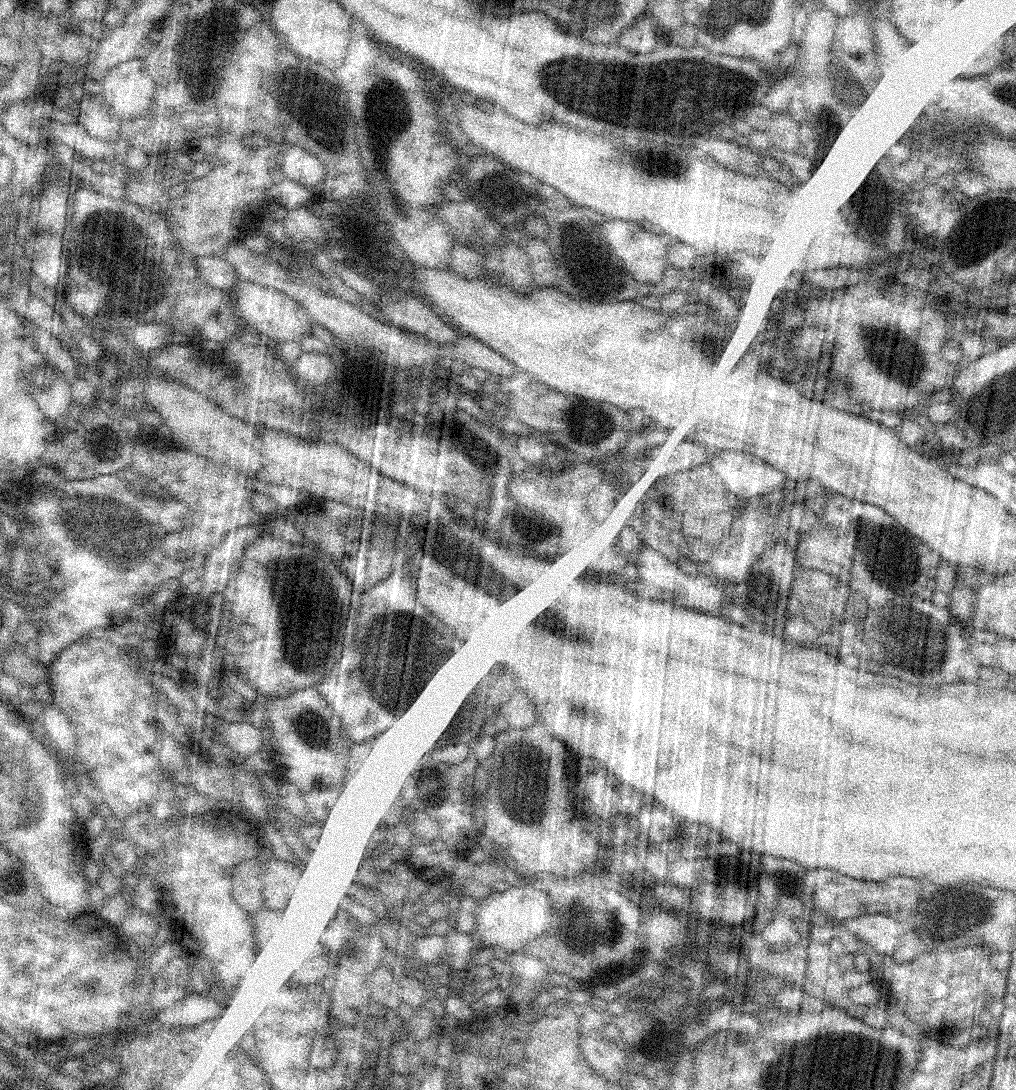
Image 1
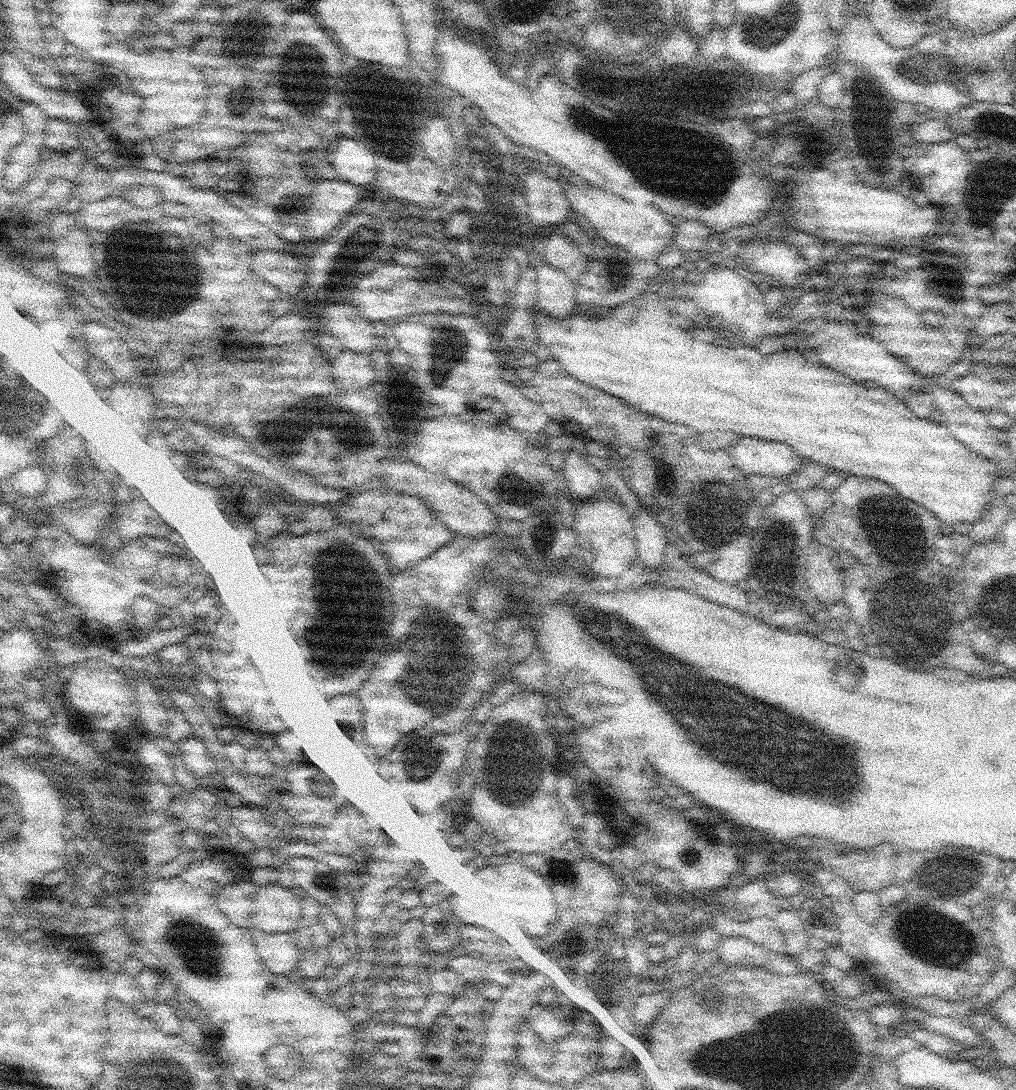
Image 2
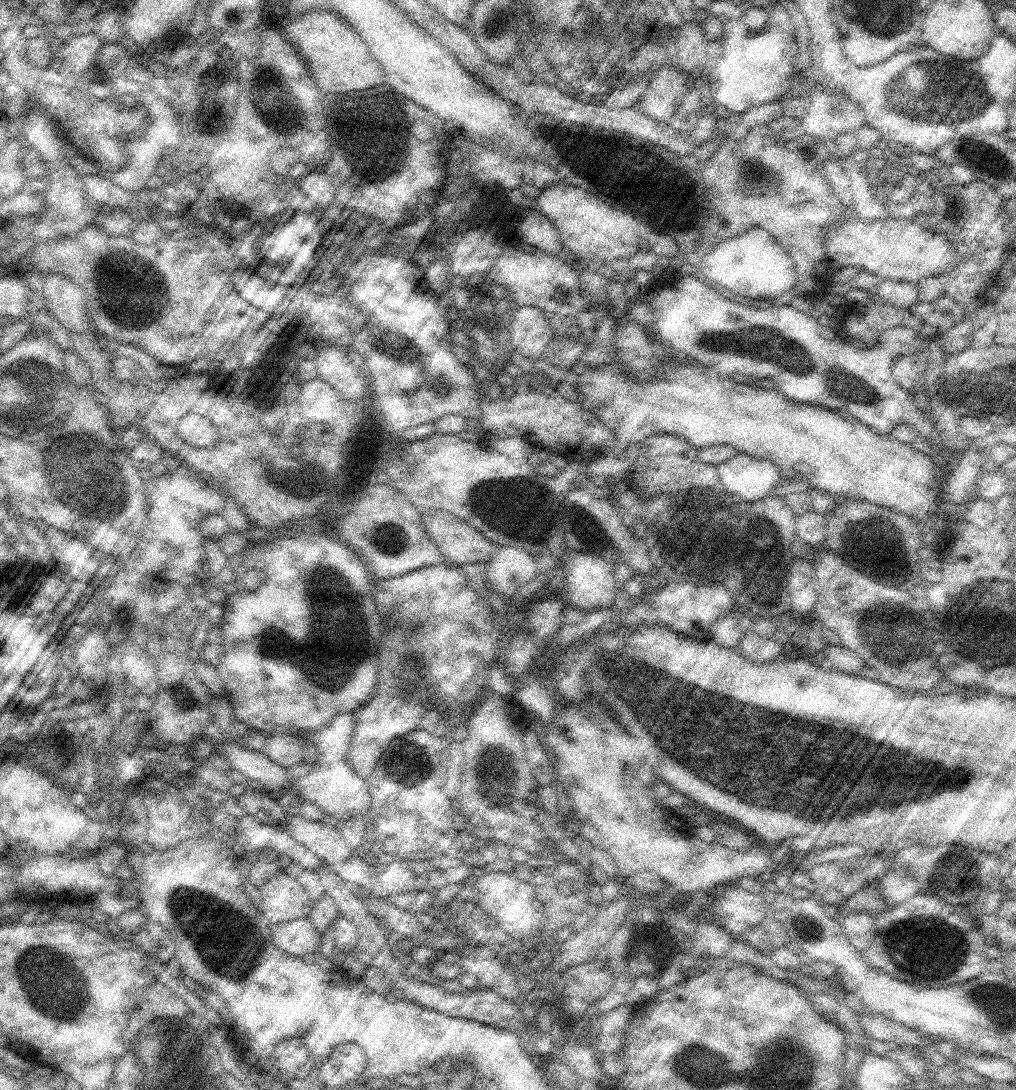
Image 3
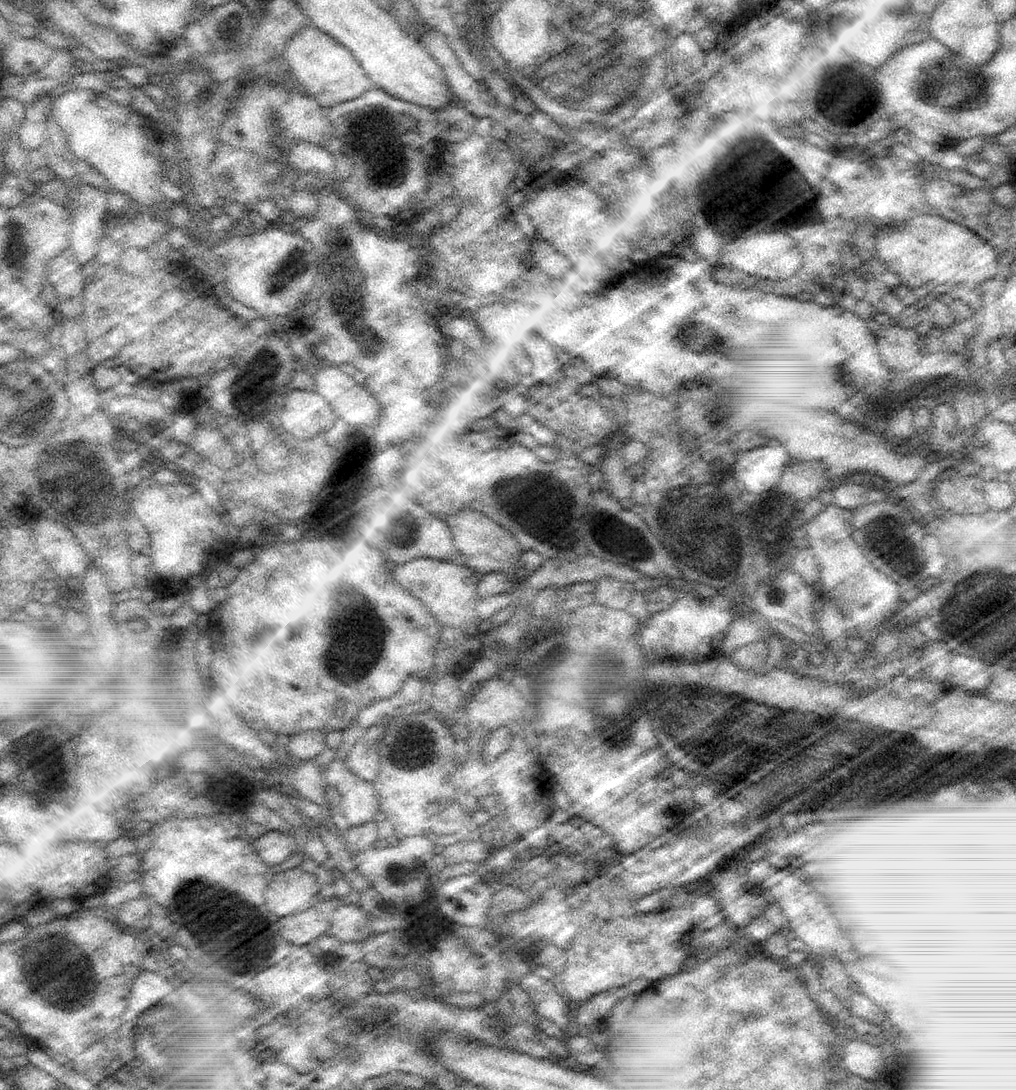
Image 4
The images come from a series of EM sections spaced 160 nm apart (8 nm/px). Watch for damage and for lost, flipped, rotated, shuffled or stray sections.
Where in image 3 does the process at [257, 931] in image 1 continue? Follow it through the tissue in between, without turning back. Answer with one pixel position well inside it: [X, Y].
[299, 938]

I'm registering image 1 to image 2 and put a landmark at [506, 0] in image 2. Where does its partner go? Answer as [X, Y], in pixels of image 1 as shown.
[462, 3]

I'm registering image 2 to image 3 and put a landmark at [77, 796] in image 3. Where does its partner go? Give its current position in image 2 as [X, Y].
[59, 811]

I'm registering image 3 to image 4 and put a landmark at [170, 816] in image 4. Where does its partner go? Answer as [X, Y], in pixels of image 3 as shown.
[162, 824]

